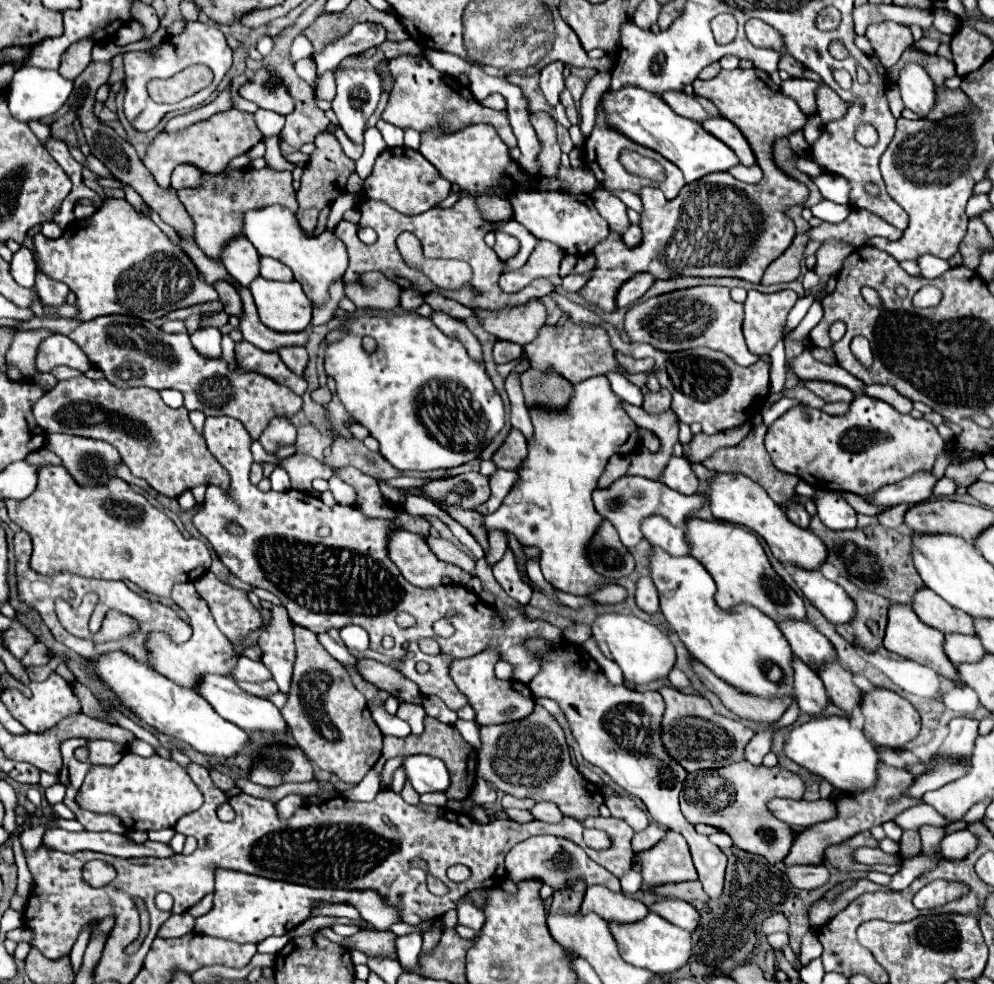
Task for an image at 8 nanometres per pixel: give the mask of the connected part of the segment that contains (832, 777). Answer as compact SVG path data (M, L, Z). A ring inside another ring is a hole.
M824 716L800 724L790 732L784 750L786 756L802 764L808 772L826 778L834 788L844 792L864 792L876 786L880 754L876 746L864 736L864 732L854 728L848 718Z

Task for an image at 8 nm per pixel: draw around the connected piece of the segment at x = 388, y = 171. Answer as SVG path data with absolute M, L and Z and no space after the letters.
M388 148L376 158L372 174L366 178L366 196L376 202L384 202L402 214L418 214L430 210L450 194L450 182L438 174L438 170L426 162L420 152L410 148Z

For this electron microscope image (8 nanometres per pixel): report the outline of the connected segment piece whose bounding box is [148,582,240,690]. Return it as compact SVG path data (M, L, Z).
M188 582L176 584L176 588L172 592L172 600L188 614L194 634L186 644L174 644L174 642L170 642L170 638L166 634L152 634L148 638L148 650L150 650L150 660L152 660L154 668L162 676L166 676L166 678L174 680L176 684L190 688L190 690L196 690L196 686L202 684L208 674L232 676L232 670L236 668L236 662L240 656L234 652L234 646L230 644L230 640L226 640L226 636L222 636L222 632L214 624L210 608L200 598L194 584L188 584Z

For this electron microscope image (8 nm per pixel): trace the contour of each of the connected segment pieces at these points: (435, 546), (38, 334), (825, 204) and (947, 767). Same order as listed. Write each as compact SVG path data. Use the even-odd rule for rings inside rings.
M430 538L430 540L428 540L428 546L432 548L434 554L438 554L440 560L450 562L450 564L456 564L456 566L460 566L462 570L474 574L474 570L476 570L474 560L472 560L468 554L464 554L462 550L458 550L454 544L450 544L448 540L444 540L444 538L438 538L438 540L436 540L436 538Z
M30 330L20 332L6 354L6 361L16 366L25 378L32 378L36 375L36 348L38 342L42 342L46 336L50 336L50 330ZM46 332L46 334L44 334Z
M822 200L816 206L812 206L810 210L812 210L812 214L816 218L822 218L822 220L832 222L832 224L838 224L838 222L842 222L848 216L850 206L842 206L842 204L830 202L830 200Z
M954 718L954 720L950 720L948 728L950 728L948 736L944 738L940 748L930 758L932 766L924 774L914 778L914 782L906 790L906 796L920 798L924 792L936 790L936 788L940 788L940 786L944 786L944 784L966 775L971 770L972 762L970 762L970 756L972 756L972 751L974 750L974 740L978 736L978 722L970 720L970 718Z

